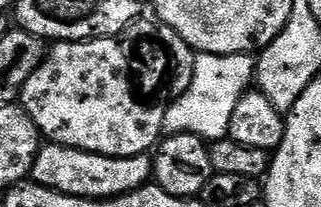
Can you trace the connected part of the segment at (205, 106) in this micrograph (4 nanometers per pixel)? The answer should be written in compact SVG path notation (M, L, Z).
M200 54L196 57L196 65L193 68L193 82L190 88L180 97L173 99L167 107L164 108L164 132L167 135L174 134L194 134L206 142L214 140L223 140L231 133L232 119L234 110L244 93L253 87L256 74L256 60L248 54Z

